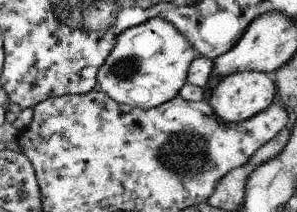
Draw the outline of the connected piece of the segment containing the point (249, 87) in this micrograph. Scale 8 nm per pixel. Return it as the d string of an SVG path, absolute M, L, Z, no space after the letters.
M255 71L234 72L219 79L216 87L211 90L208 103L220 122L237 124L272 104L274 93L275 85L269 74Z

